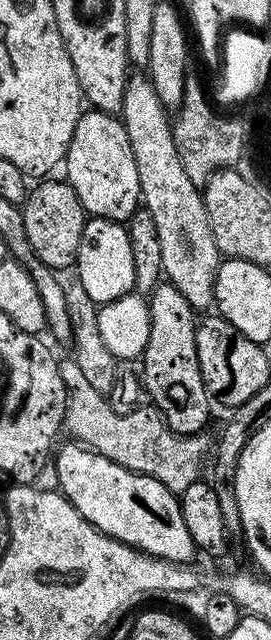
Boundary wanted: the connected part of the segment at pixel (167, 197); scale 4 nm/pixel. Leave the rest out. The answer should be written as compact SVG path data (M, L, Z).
M131 75L126 81L120 119L128 130L132 158L136 158L136 174L140 174L140 190L142 191L141 203L152 214L152 222L156 222L156 230L160 234L160 247L164 258L162 271L165 279L172 286L176 286L176 290L180 290L180 294L184 294L184 298L194 309L202 310L202 308L211 307L214 304L214 283L220 263L216 238L212 238L212 226L208 222L208 214L202 201L202 192L188 178L180 155L177 153L176 142L173 141L172 120L168 115L167 108L160 102L149 75L134 75Z

